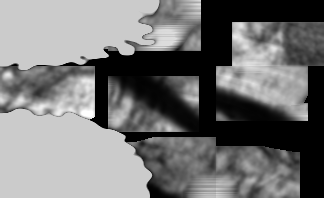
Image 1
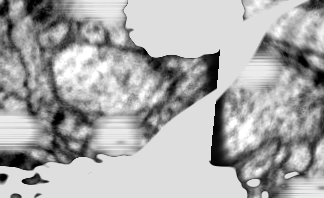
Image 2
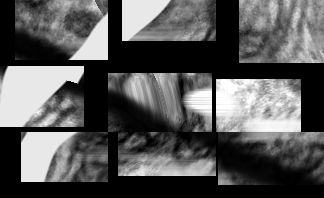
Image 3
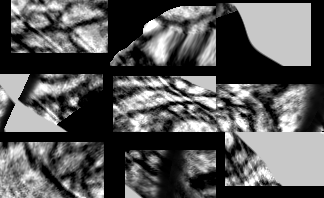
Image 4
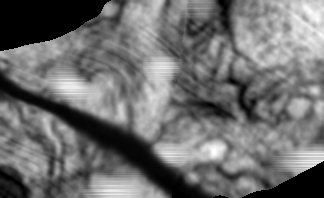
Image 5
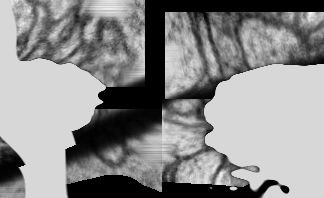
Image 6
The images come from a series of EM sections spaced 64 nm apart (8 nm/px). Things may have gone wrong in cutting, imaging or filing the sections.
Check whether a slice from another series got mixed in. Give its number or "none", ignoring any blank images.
2

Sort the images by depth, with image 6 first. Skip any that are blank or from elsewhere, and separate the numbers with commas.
6, 4, 1, 5, 3

